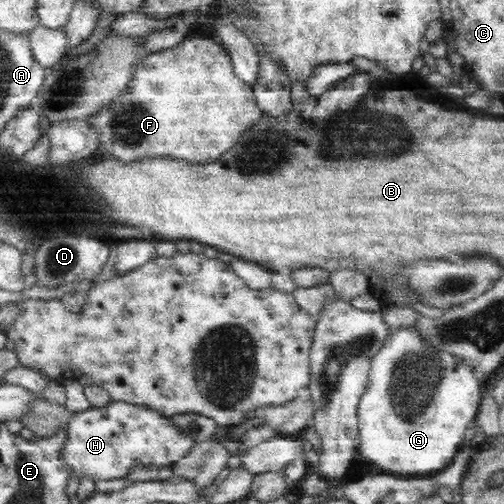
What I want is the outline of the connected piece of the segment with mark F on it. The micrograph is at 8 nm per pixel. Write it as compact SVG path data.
M195 34L187 36L172 48L148 54L146 60L138 64L134 78L126 90L117 94L95 116L94 130L99 144L122 161L131 161L144 155L170 154L174 158L200 162L213 161L218 154L228 151L250 126L256 125L263 118L253 89L237 78L230 55L223 44L216 43L210 37L203 38Z

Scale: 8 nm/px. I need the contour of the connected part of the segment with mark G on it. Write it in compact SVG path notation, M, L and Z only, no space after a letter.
M397 330L384 348L372 358L369 379L356 405L355 452L378 466L384 475L410 476L446 470L464 442L468 424L474 422L481 404L480 383L448 354L436 358L423 350L417 336L409 330Z

